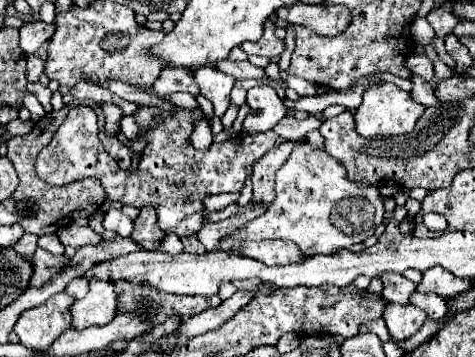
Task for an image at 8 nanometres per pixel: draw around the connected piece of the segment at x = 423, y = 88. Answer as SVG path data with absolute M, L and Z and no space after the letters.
M414 74L410 76L410 80L412 80L410 94L412 94L412 98L416 98L418 104L424 104L424 106L440 106L438 98L434 96L432 84L428 84L426 80L422 80L420 76L414 76Z

